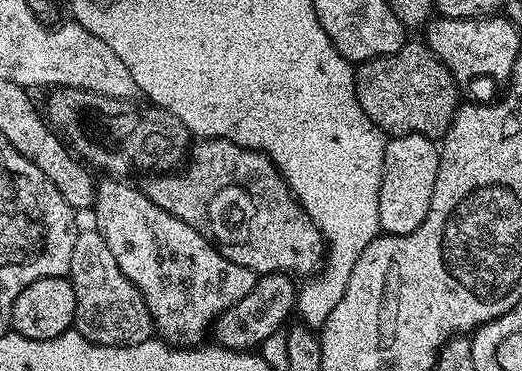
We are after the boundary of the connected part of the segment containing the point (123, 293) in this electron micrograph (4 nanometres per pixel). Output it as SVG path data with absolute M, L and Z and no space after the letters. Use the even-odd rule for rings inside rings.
M80 228L76 232L69 280L77 299L74 332L94 345L136 345L152 340L149 307L141 291L137 291L134 283L125 279L121 267L117 267L117 259L113 259L113 251L109 251L98 229Z

